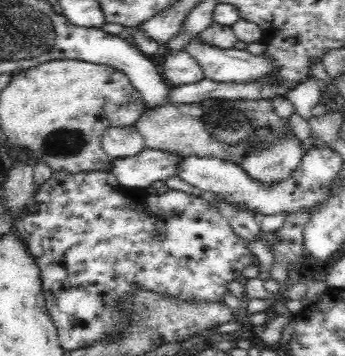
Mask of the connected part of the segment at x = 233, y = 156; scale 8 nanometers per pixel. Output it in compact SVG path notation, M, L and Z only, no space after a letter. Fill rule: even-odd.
M206 98L192 104L166 103L147 109L135 122L136 130L143 136L144 146L152 150L172 152L184 158L206 156L241 164L250 147L260 147L275 141L284 133L292 133L288 118L280 118L272 108L271 100L220 100Z

